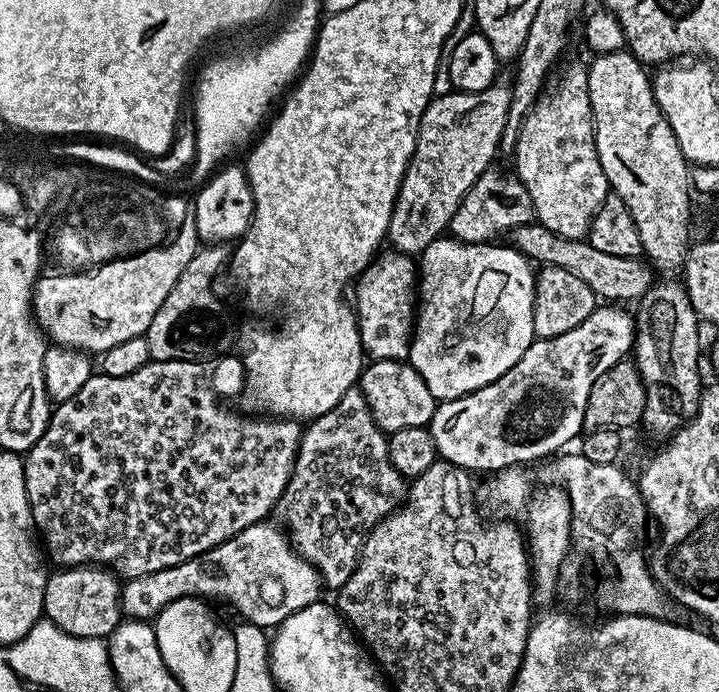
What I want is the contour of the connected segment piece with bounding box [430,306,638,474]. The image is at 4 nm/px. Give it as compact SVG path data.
M597 306L574 330L558 334L549 340L533 339L531 346L518 358L518 362L502 378L482 386L465 396L437 403L432 416L430 431L439 459L449 460L459 468L466 468L473 474L491 474L503 468L528 466L531 460L540 460L551 452L559 453L576 435L585 431L586 402L590 402L590 390L594 382L610 370L619 360L633 351L636 342L637 321L624 306Z

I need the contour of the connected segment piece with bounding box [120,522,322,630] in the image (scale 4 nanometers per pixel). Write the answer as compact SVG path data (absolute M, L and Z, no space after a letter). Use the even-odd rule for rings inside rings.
M268 523L246 526L246 530L234 534L226 542L178 566L131 577L120 593L123 615L152 622L163 608L170 606L170 602L195 596L209 601L225 600L230 607L237 608L244 615L242 617L247 623L265 630L279 629L280 623L290 614L321 599L322 581L316 567L307 564L296 553L289 537L275 523Z

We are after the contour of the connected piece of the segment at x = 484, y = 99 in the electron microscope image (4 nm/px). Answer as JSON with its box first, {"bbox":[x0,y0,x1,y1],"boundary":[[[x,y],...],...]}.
{"bbox":[387,78,512,256],"boundary":[[[498,78],[484,91],[454,90],[429,101],[419,120],[414,154],[391,212],[387,239],[395,251],[418,256],[430,242],[439,239],[470,186],[493,165],[508,118],[512,87],[509,79]]]}

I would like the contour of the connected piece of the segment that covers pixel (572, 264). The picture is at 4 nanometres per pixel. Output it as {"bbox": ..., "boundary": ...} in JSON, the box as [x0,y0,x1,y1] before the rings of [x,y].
{"bbox":[512,222,656,302],"boundary":[[[539,222],[523,224],[515,228],[512,239],[514,239],[512,240],[513,247],[519,249],[533,263],[570,270],[586,282],[599,299],[606,302],[639,301],[656,282],[655,271],[647,261],[639,257],[621,258],[617,255],[605,254],[602,250],[595,249],[585,239],[562,238],[561,235],[554,234],[552,230],[548,230]]]}

